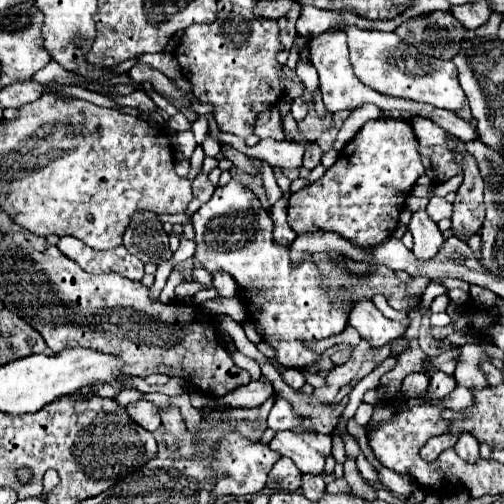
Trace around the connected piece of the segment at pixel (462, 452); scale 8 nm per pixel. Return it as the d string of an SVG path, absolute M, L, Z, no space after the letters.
M463 434L459 438L459 442L455 444L455 452L459 458L463 458L465 462L477 462L479 460L479 444L471 434Z

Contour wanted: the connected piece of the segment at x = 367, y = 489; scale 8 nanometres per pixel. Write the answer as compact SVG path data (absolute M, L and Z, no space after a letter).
M347 458L345 460L345 480L349 482L351 490L355 496L363 498L363 500L377 500L377 490L373 486L369 486L361 474L357 474L357 468L355 468L355 460L353 458Z

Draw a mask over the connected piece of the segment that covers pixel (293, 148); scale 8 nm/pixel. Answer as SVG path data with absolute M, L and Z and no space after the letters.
M208 114L209 128L214 136L221 141L231 144L235 149L249 158L259 158L269 162L271 166L279 168L299 168L303 162L305 146L299 142L275 142L275 140L261 140L257 146L249 147L241 137L221 132L215 122L213 114Z

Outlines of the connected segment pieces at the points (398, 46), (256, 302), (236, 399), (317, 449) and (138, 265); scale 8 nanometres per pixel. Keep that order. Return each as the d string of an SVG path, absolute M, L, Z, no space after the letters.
M337 24L331 26L331 30L341 30L347 34L353 72L371 90L385 96L425 102L443 110L453 110L453 112L461 110L465 102L465 92L459 86L457 68L451 60L439 60L427 56L419 52L415 46L403 42L395 32L365 30L349 24Z
M231 180L227 186L215 188L211 200L193 214L193 226L195 226L195 244L197 244L193 258L199 260L203 268L207 268L209 272L217 272L217 270L229 272L235 278L235 282L247 290L243 304L247 306L249 318L263 332L265 342L277 350L277 362L281 366L303 370L305 366L309 366L319 358L319 354L311 352L305 346L305 342L317 342L321 338L329 338L345 328L349 310L341 302L331 306L331 298L319 286L321 276L317 266L311 262L311 258L301 266L291 264L289 246L279 246L273 242L273 220L269 212L261 208L259 200L247 186Z
M257 380L257 382L251 382L243 388L235 388L231 390L229 394L217 398L217 404L219 406L229 406L229 408L257 408L261 406L269 396L273 394L273 386L269 382L263 382Z
M277 432L269 446L291 458L303 474L321 474L325 468L325 458L331 454L331 436L313 432Z
M63 236L57 248L89 274L117 272L129 280L141 280L145 274L143 262L139 258L133 258L133 254L129 254L123 246L111 250L93 250L73 236Z

